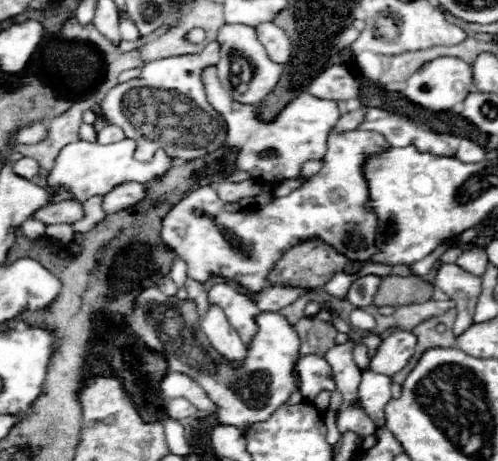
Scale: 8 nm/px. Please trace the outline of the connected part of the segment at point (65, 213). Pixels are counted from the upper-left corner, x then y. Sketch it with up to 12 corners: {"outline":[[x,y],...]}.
{"outline":[[80,201],[50,203],[32,215],[52,223],[76,223],[84,217]]}

